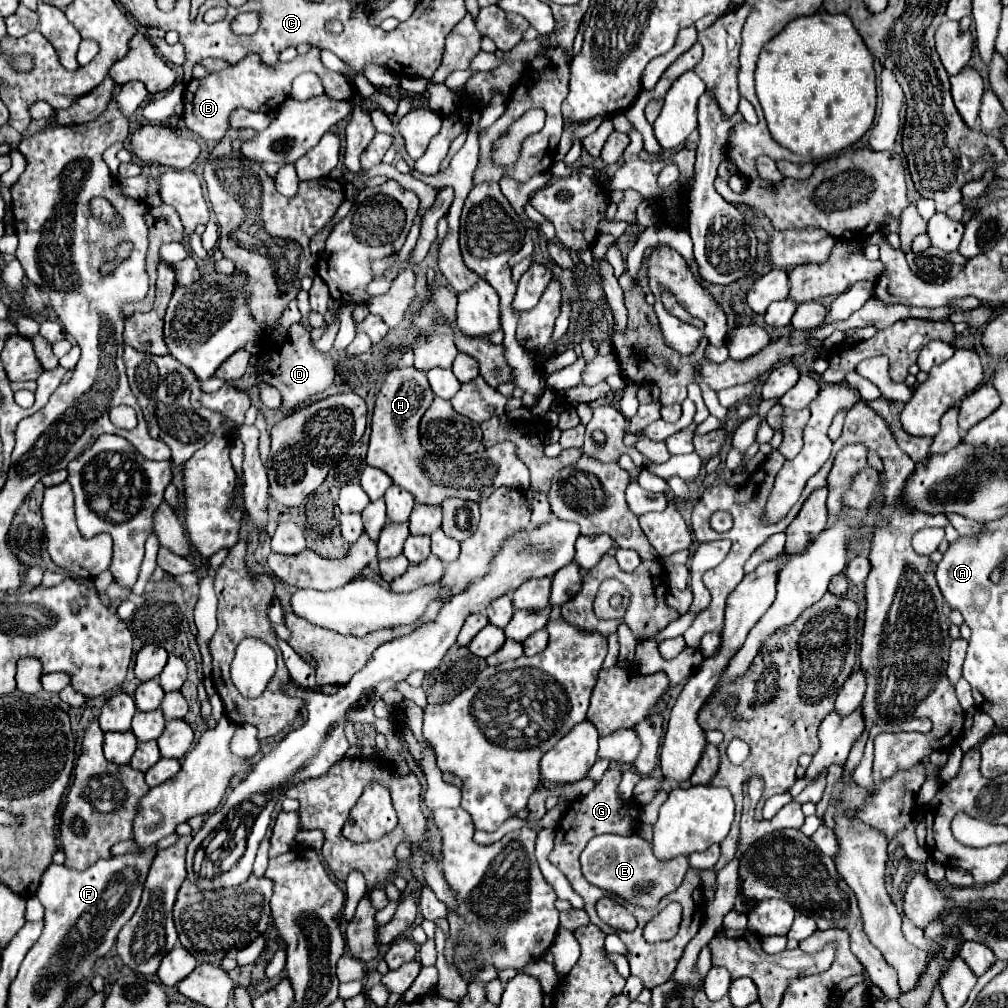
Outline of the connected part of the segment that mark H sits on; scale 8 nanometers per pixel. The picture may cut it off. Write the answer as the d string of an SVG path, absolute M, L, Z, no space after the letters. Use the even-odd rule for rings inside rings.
M415 368L391 370L375 400L371 442L365 462L369 466L387 472L397 486L413 494L415 502L431 506L439 506L445 498L463 498L481 502L501 486L519 490L529 488L529 470L517 458L515 446L511 442L501 442L475 454L457 458L437 456L423 450L419 440L419 422L425 410L431 406L433 398L435 396L429 388L425 372L419 372Z

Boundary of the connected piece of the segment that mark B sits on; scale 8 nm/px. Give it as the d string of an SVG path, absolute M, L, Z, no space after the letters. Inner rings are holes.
M311 48L305 56L297 56L295 60L287 62L287 64L275 64L275 66L267 66L259 60L259 56L255 54L247 54L239 64L213 72L207 78L201 80L191 80L185 88L185 122L191 122L191 130L195 134L199 134L205 140L221 140L225 136L227 130L227 120L231 116L233 110L237 108L245 108L251 112L271 112L277 110L289 96L291 96L291 82L295 76L303 74L303 72L315 72L325 88L325 94L333 100L351 100L355 94L355 88L351 84L351 80L343 74L331 72L323 66L321 58L319 58L319 48Z

